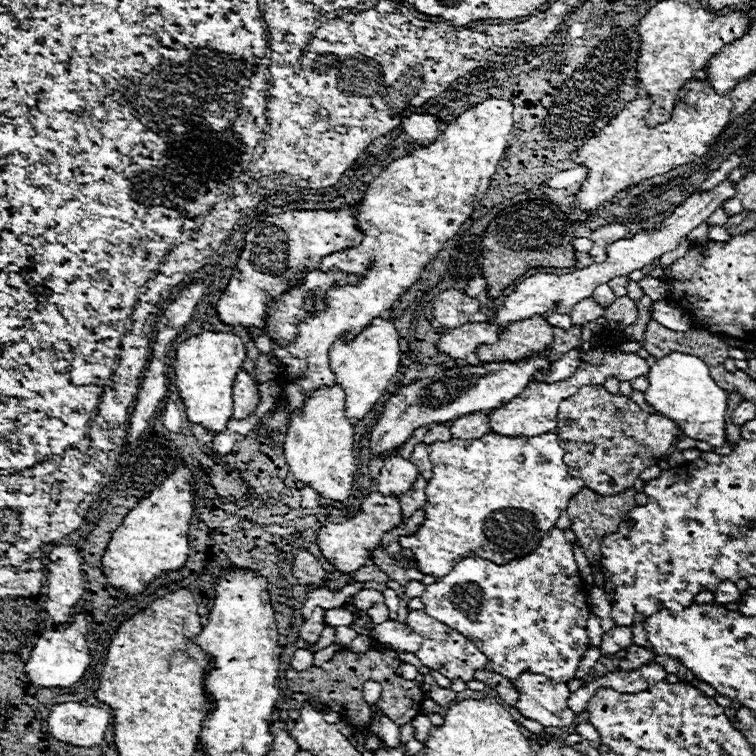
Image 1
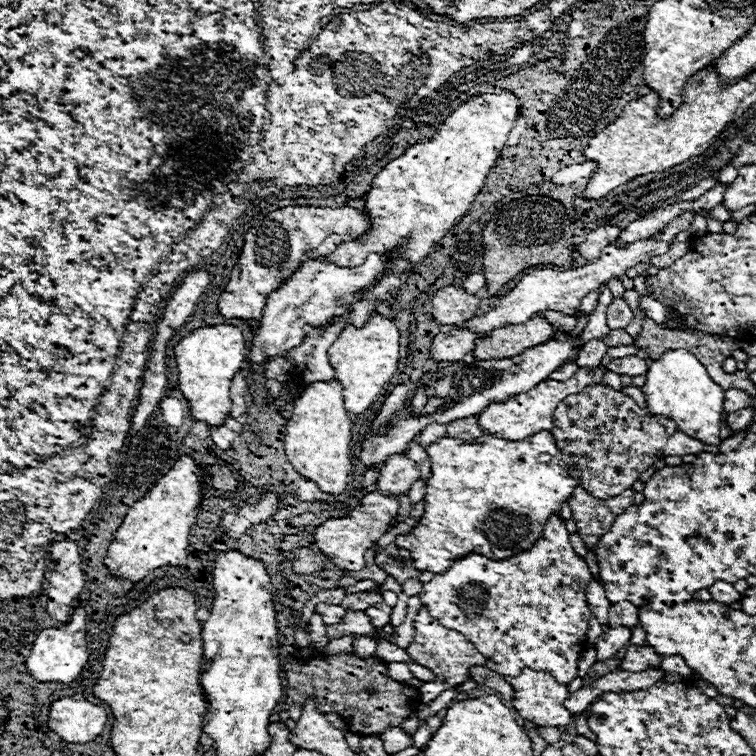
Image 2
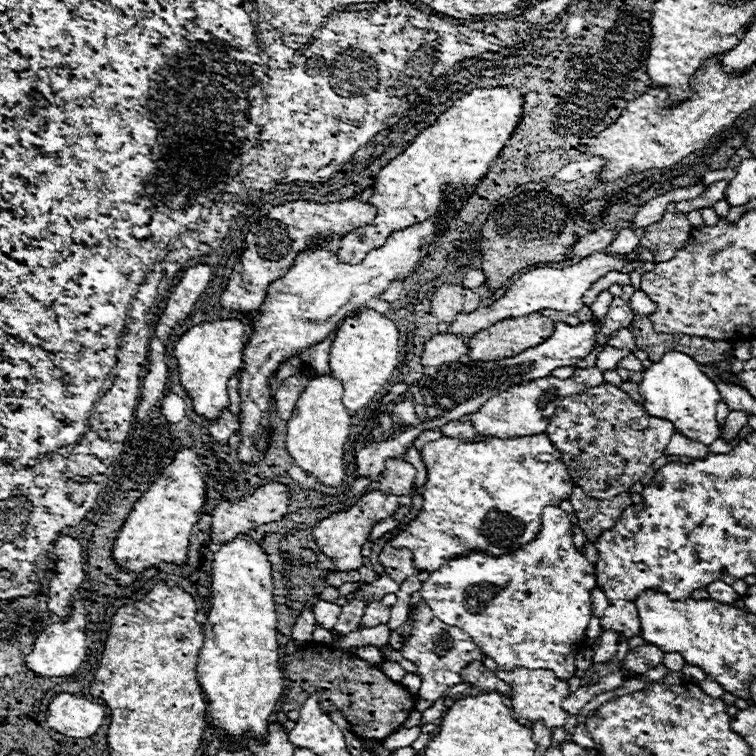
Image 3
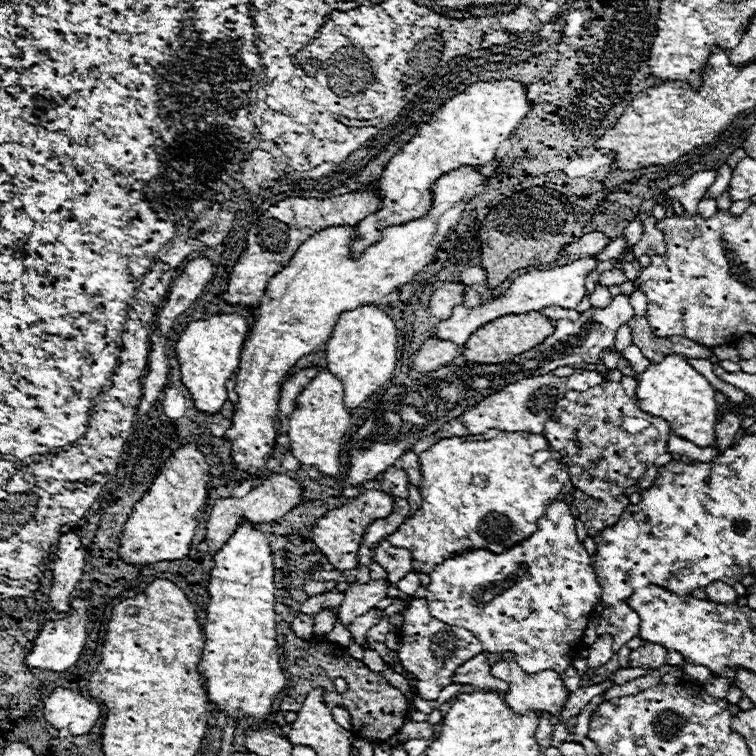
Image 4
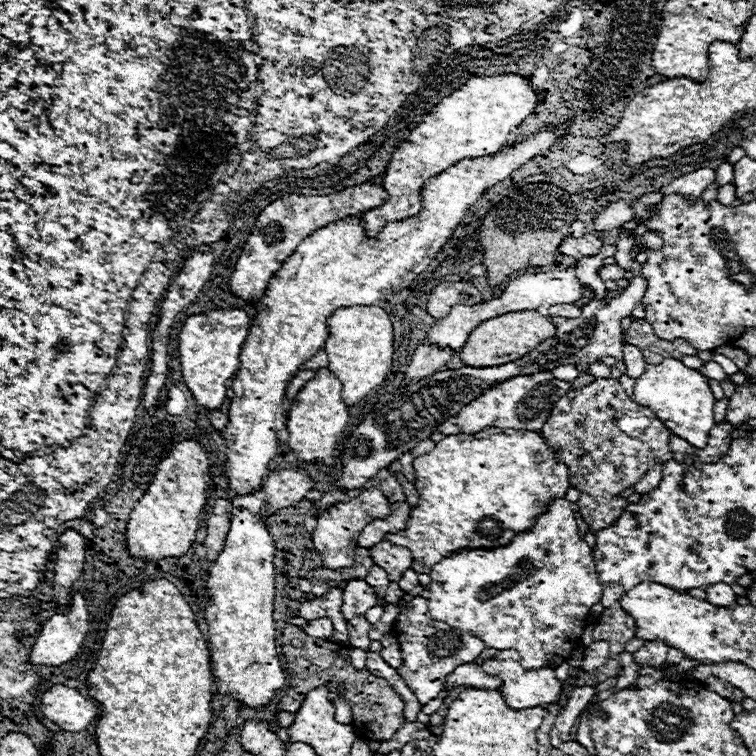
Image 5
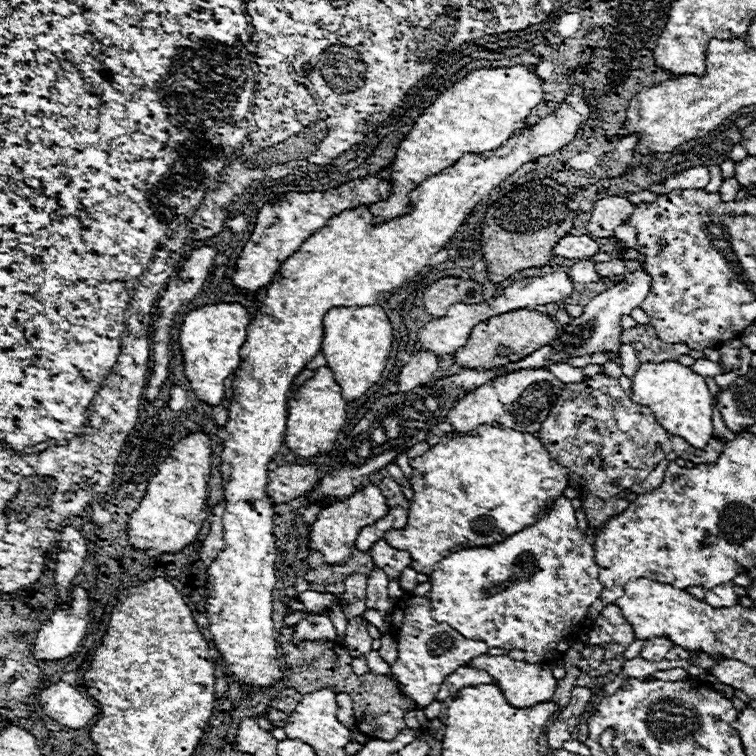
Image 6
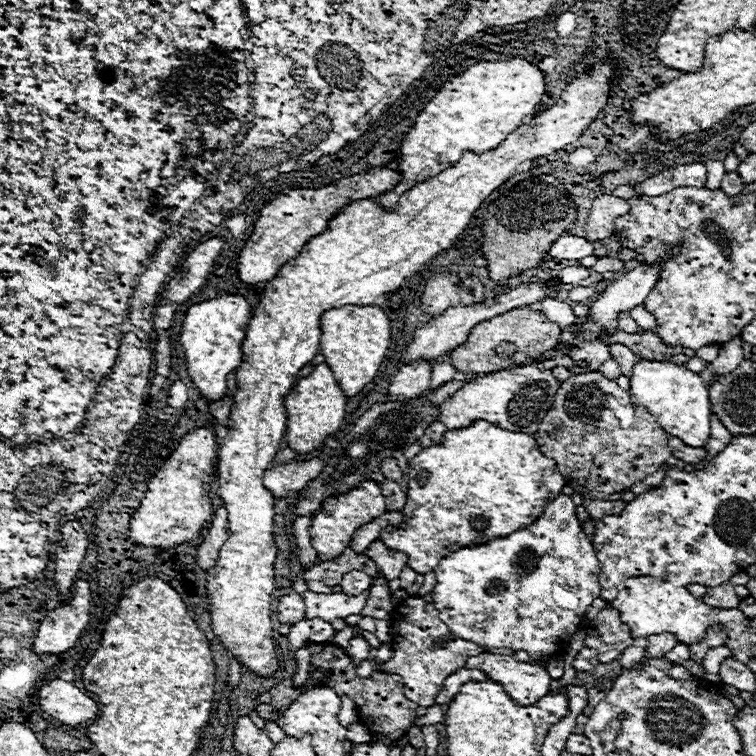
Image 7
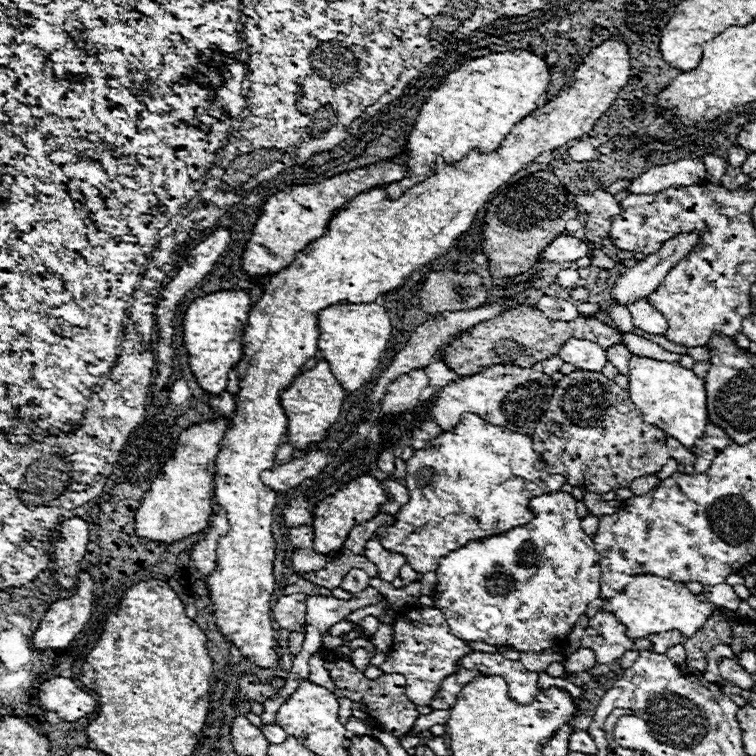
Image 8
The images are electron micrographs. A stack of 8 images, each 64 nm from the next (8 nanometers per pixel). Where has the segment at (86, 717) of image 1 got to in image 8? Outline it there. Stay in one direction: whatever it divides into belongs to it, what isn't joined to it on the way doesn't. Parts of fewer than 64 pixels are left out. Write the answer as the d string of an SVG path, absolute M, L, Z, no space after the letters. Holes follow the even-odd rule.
M50 678L38 688L40 708L54 712L64 722L76 722L96 710L96 700L82 692L72 678Z

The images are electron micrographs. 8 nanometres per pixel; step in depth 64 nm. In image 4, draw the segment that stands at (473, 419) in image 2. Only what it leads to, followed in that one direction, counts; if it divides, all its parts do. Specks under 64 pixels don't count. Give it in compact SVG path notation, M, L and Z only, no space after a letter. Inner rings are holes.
M450 420L450 422L446 422L438 432L436 432L436 436L438 438L452 438L452 436L468 436L470 432L466 430L466 426L462 424L462 422L458 422L458 420Z

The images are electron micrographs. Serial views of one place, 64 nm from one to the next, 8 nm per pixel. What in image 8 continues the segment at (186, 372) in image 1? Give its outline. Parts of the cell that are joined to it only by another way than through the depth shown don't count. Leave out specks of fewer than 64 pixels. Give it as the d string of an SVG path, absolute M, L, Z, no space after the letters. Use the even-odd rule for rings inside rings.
M222 290L208 294L204 298L196 298L184 316L184 344L188 350L190 370L196 382L208 394L222 394L228 384L228 372L242 358L242 336L248 322L252 302L250 296L242 290Z

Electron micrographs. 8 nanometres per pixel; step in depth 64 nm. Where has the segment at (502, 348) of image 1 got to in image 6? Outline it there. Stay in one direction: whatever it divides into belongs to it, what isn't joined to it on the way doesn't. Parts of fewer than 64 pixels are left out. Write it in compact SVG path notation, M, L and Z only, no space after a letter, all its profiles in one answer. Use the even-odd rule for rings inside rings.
M536 310L506 312L502 316L494 316L478 324L478 328L474 328L474 332L470 334L466 346L458 348L454 356L460 368L492 370L492 368L500 368L510 362L518 362L526 358L530 352L538 350L542 344L550 344L550 340L554 340L556 336L558 336L558 328L554 326L554 322Z

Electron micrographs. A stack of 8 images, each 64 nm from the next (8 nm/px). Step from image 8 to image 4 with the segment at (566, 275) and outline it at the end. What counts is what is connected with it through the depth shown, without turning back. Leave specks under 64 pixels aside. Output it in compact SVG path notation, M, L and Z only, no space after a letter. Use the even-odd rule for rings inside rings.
M618 236L616 240L612 240L600 254L596 254L598 260L610 260L610 258L618 258L620 254L626 252L626 238ZM596 286L590 296L590 304L596 308L606 308L606 304L610 304L610 300L612 300L612 296L610 296L608 288L604 288L604 286Z

